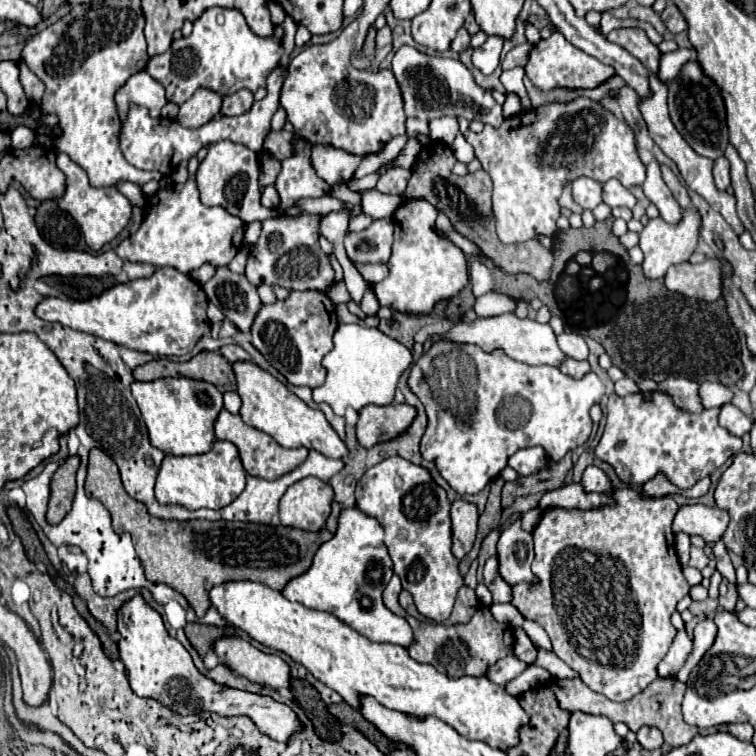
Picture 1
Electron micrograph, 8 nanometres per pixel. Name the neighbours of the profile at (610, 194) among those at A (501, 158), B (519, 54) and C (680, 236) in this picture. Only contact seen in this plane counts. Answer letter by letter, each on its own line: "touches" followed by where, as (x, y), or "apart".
A: touches (617, 180)
B: apart
C: apart

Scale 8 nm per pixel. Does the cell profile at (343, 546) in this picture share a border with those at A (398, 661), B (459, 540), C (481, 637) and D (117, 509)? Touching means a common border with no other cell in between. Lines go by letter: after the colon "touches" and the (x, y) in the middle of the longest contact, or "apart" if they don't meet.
A: touches (341, 620)
B: apart
C: touches (398, 614)
D: touches (310, 566)

